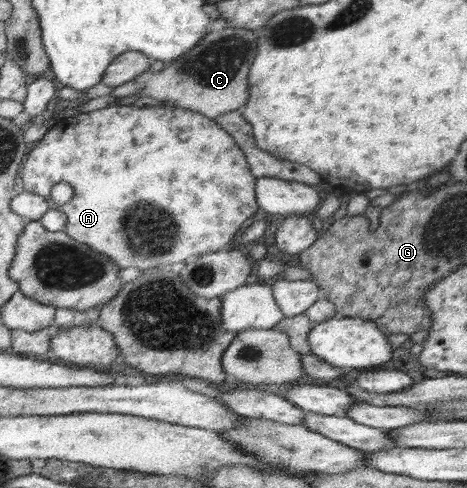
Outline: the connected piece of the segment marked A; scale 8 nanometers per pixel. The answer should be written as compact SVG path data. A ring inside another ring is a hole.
M107 106L103 109L87 113L78 113L75 116L60 118L52 129L45 133L45 136L28 154L24 161L24 169L21 173L22 189L45 196L48 205L65 213L67 222L65 232L75 238L76 241L84 242L86 246L99 250L100 253L108 255L112 262L117 263L121 269L136 268L142 270L158 268L169 269L173 264L184 262L192 255L200 256L200 253L218 251L227 248L232 241L234 234L242 223L249 217L260 216L259 205L255 198L255 178L251 174L246 156L236 145L234 138L212 118L191 109L179 108L178 106ZM66 182L72 185L73 195L69 203L64 205L53 205L50 201L50 190L56 183Z

